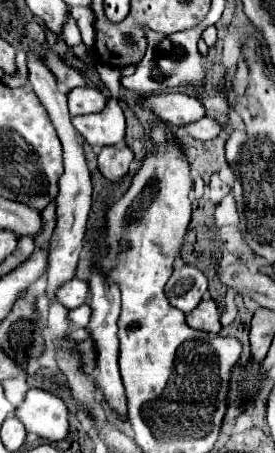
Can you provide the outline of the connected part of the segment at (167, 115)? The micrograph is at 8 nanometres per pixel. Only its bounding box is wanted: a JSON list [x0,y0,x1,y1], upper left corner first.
[143,91,205,127]

